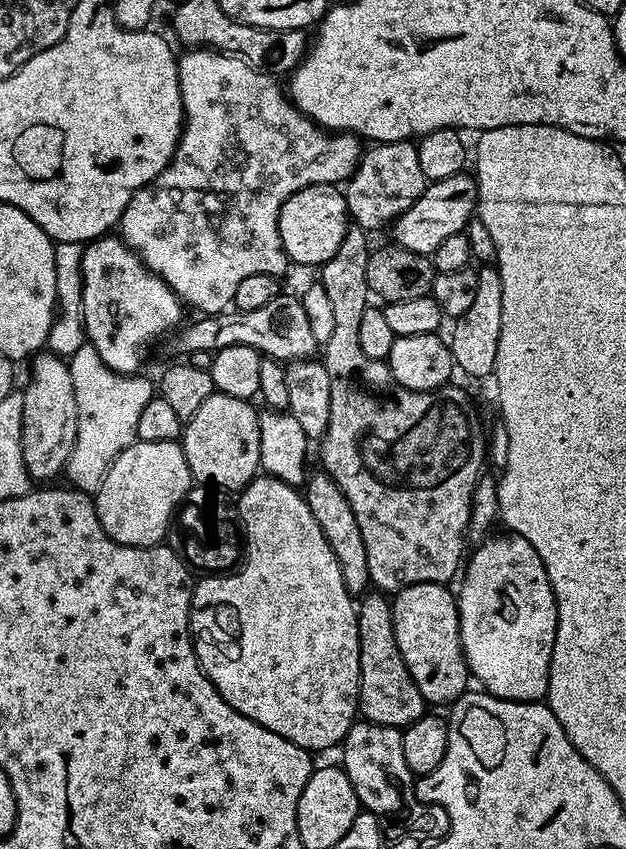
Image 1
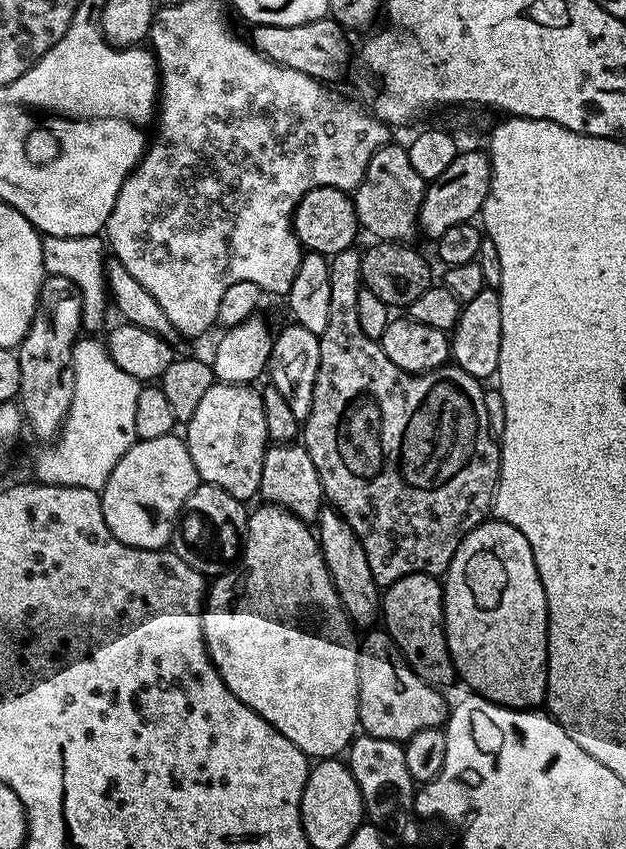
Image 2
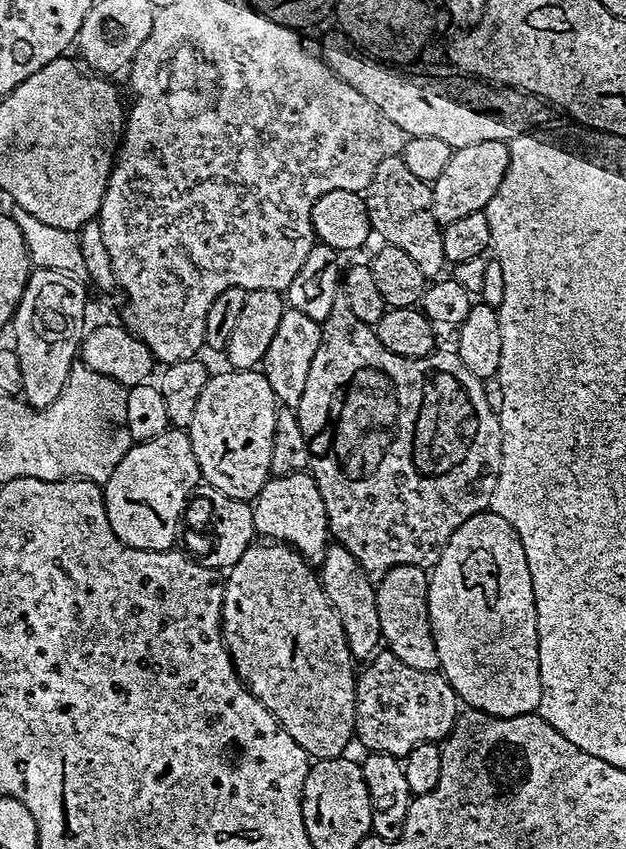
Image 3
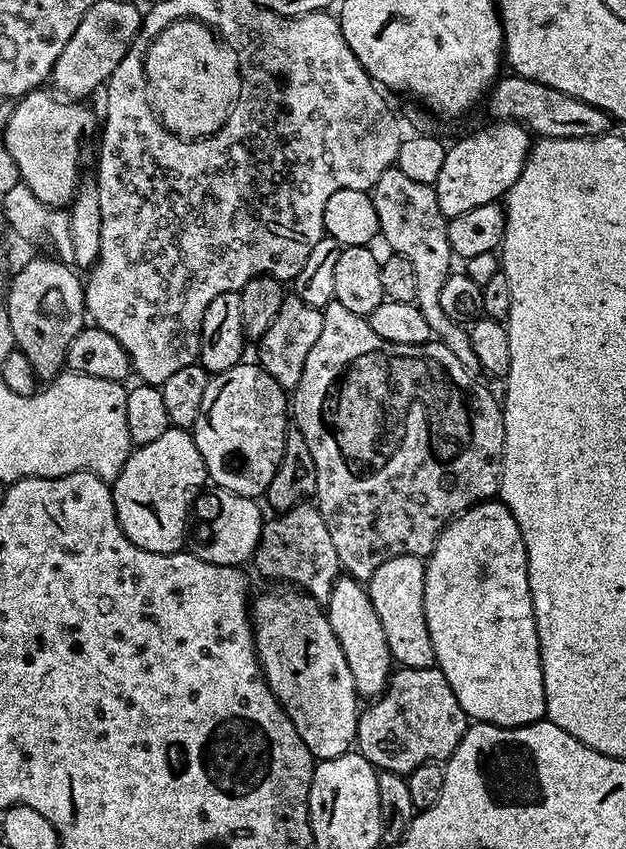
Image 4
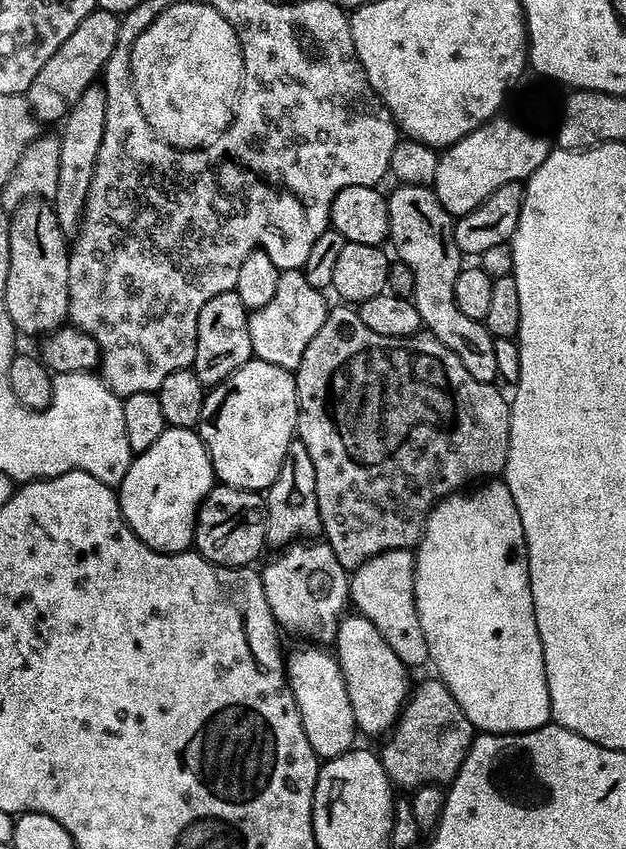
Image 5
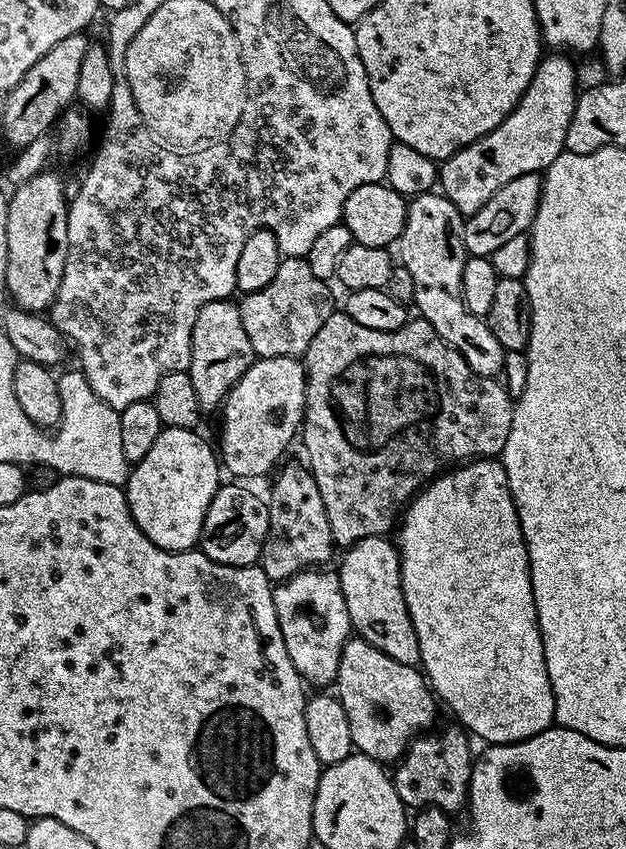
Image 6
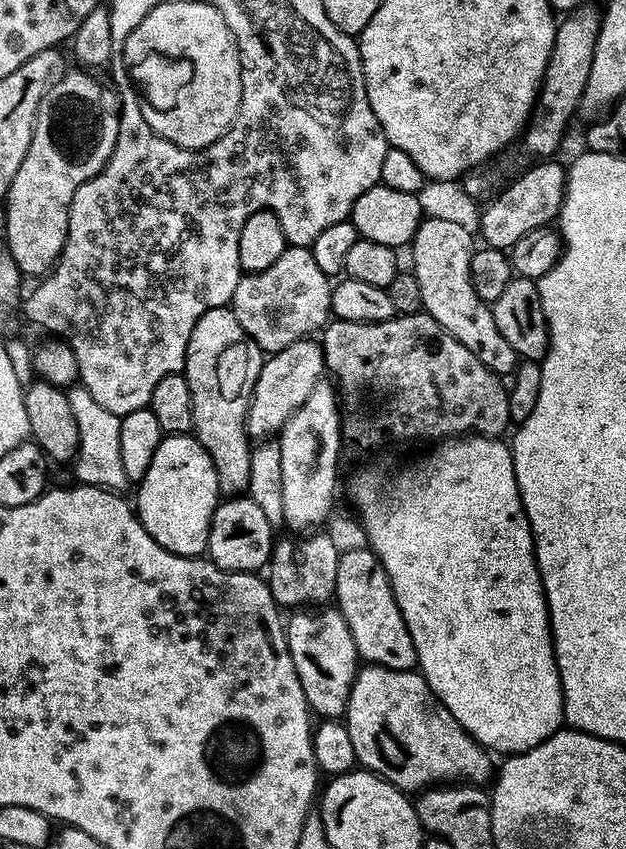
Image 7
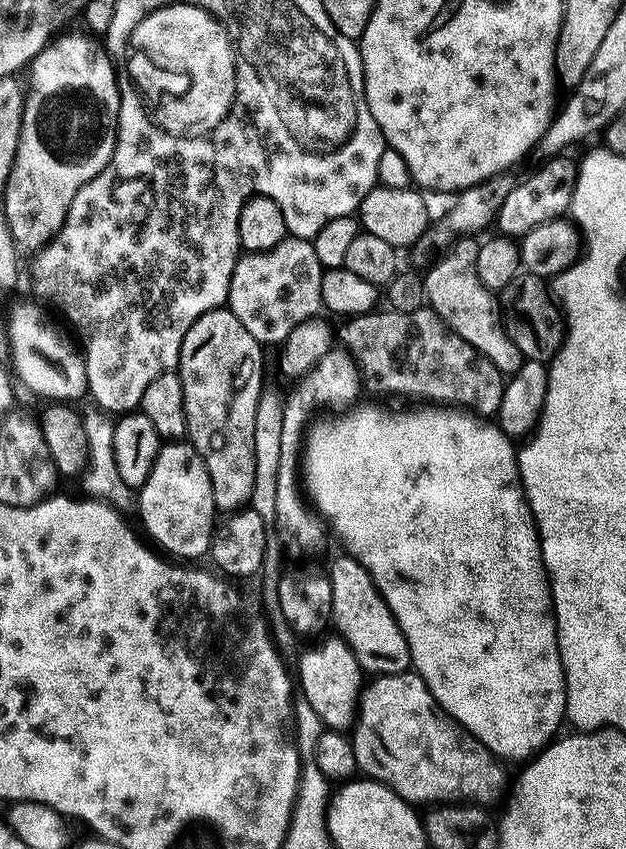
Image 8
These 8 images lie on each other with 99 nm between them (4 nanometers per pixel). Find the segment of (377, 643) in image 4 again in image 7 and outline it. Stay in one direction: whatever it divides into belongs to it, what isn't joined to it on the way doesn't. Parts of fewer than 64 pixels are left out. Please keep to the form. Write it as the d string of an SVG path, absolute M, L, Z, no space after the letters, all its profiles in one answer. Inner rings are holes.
M361 667L348 696L346 723L350 742L354 742L357 761L367 771L376 773L405 793L412 794L415 788L427 789L429 786L439 785L436 784L439 780L456 782L459 781L456 780L459 776L484 776L488 772L489 753L484 745L478 743L469 732L465 732L457 724L434 693L428 689L428 684L419 671L396 672L393 668Z

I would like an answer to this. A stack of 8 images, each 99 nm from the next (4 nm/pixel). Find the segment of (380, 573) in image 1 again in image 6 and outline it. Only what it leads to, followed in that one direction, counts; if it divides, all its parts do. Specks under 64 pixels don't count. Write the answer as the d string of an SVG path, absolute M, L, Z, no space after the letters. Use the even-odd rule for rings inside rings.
M333 310L330 318L326 318L326 322L322 322L322 327L318 329L318 334L314 334L314 338L310 338L310 346L304 351L302 357L304 371L308 378L306 386L306 402L304 403L304 423L302 425L302 440L304 436L304 448L308 451L306 463L314 474L314 482L318 482L318 494L322 494L322 506L326 506L326 518L330 518L330 534L332 535L333 545L339 546L341 549L347 550L353 544L362 542L362 538L370 538L371 536L388 536L389 533L397 527L398 521L402 516L402 509L431 481L433 478L441 475L445 470L451 469L453 466L463 465L465 462L471 462L481 458L496 458L503 453L506 446L506 438L510 438L510 426L512 425L512 409L514 407L513 397L508 397L508 392L499 383L499 379L490 376L479 376L474 374L474 370L470 370L470 366L466 362L466 358L462 358L462 354L454 347L450 346L434 330L434 326L430 326L430 322L421 318L409 319L408 323L402 325L398 330L387 332L386 330L369 330L367 326L362 326L359 322L354 322L354 318L350 318L342 310Z

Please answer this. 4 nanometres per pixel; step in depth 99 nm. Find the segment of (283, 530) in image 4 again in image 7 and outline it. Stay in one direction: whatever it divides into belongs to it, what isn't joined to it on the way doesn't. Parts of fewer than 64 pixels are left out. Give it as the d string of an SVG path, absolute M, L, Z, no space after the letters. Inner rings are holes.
M324 606L319 610L300 610L289 615L286 620L286 639L290 658L294 662L294 670L298 674L298 682L302 682L302 690L308 699L309 709L320 718L340 718L347 713L348 696L352 692L352 683L356 681L358 657L354 638L350 634L350 626L346 626L346 618L335 606Z

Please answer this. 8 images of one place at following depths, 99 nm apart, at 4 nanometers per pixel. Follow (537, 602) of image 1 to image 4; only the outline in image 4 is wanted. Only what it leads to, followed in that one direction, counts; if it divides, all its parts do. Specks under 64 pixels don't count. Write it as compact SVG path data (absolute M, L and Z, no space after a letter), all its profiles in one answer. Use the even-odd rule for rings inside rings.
M499 499L483 500L473 508L468 508L461 516L455 516L446 527L440 531L432 555L427 557L424 569L424 613L430 630L430 642L436 655L435 667L446 674L446 682L454 690L458 698L458 706L473 721L481 724L497 724L503 728L517 728L533 724L546 716L546 694L544 693L544 671L540 661L540 643L534 618L532 595L528 585L528 555L522 538L522 530L518 530L518 522L510 514L510 510Z

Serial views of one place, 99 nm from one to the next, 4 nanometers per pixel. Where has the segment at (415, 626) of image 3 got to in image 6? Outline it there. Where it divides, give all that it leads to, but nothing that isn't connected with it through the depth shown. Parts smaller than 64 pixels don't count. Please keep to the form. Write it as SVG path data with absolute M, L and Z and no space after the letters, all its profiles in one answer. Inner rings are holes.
M371 536L347 549L338 567L340 585L355 635L382 650L382 654L394 658L394 662L416 666L420 664L418 634L404 597L400 549L390 541L388 536Z

